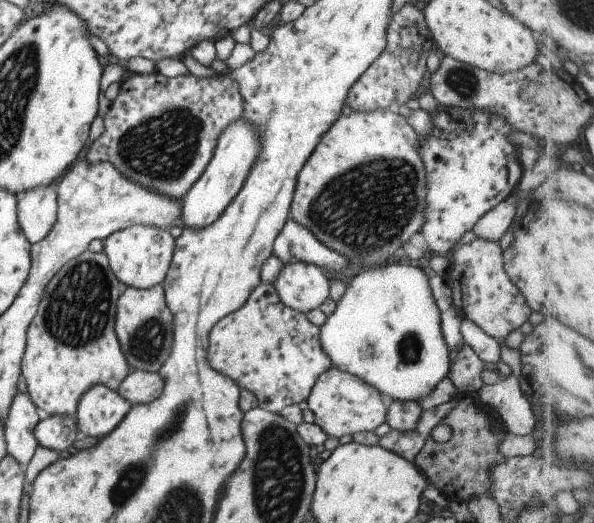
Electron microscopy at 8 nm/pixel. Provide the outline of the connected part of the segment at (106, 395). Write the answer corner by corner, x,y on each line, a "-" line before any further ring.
92,385
90,389
86,389
80,395
76,405
74,417
77,431
93,436
95,439
100,439
100,437
108,435
120,423
120,420
128,413
130,408
130,403
126,399
122,399
116,389
108,389
106,385

